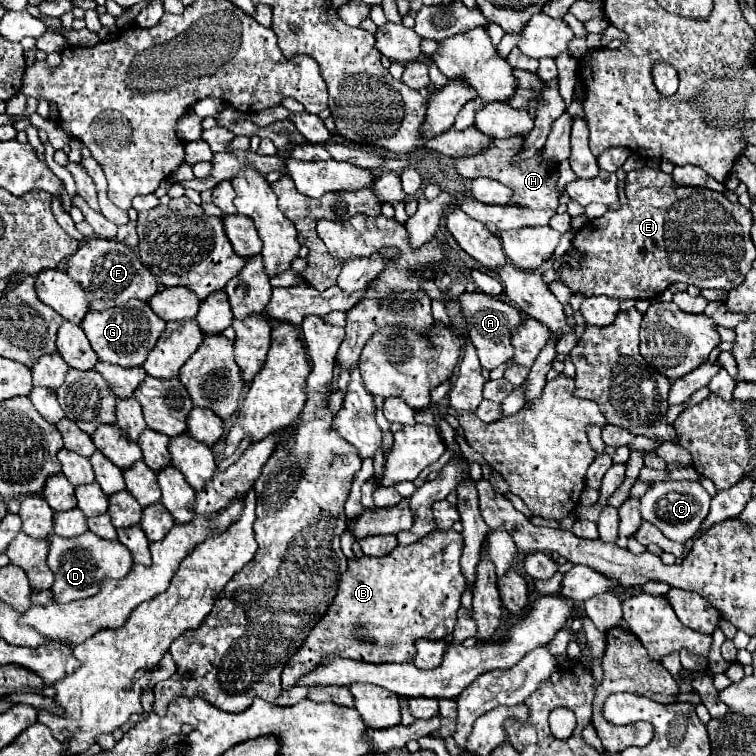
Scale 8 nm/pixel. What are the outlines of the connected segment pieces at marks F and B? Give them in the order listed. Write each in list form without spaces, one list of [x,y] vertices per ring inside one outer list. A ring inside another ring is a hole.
[[[87,239],[81,249],[69,259],[67,273],[71,279],[79,281],[87,293],[91,311],[105,311],[111,307],[125,305],[129,299],[149,301],[157,293],[157,279],[149,273],[149,269],[139,261],[137,249],[131,249],[115,239]]]
[[[435,529],[411,545],[397,545],[389,555],[349,561],[341,577],[339,593],[327,609],[327,615],[285,665],[281,673],[283,691],[295,687],[299,677],[311,673],[311,669],[327,657],[405,663],[415,657],[413,643],[417,639],[445,639],[445,635],[453,633],[461,593],[465,591],[465,579],[459,573],[461,551],[461,533]]]

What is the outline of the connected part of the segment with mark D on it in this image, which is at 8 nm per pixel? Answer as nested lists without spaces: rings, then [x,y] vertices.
[[[85,531],[83,535],[73,539],[49,535],[49,543],[51,545],[49,545],[47,563],[55,573],[55,583],[51,589],[55,593],[55,601],[59,603],[93,597],[99,591],[99,583],[103,579],[121,579],[133,567],[131,553],[129,549],[125,549],[125,545],[121,545],[119,541],[105,541],[91,531]]]

